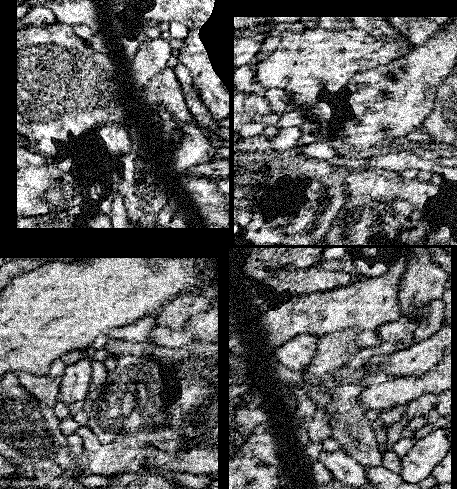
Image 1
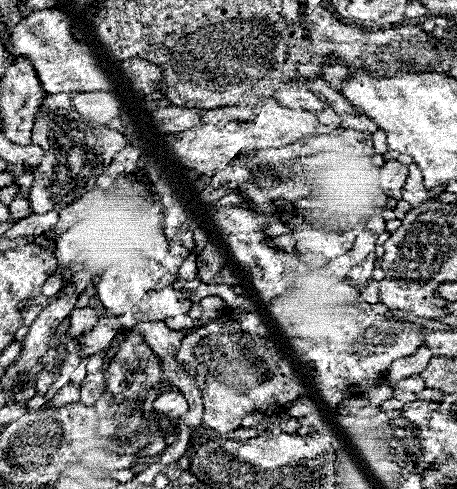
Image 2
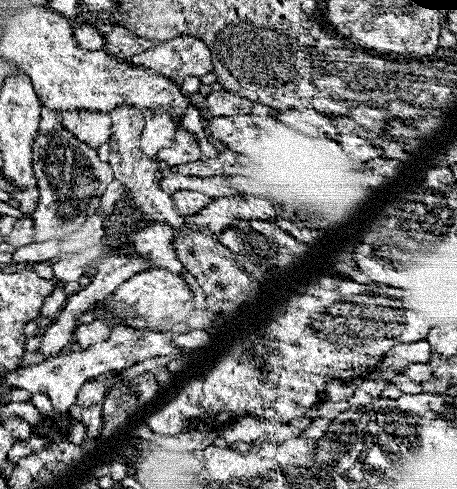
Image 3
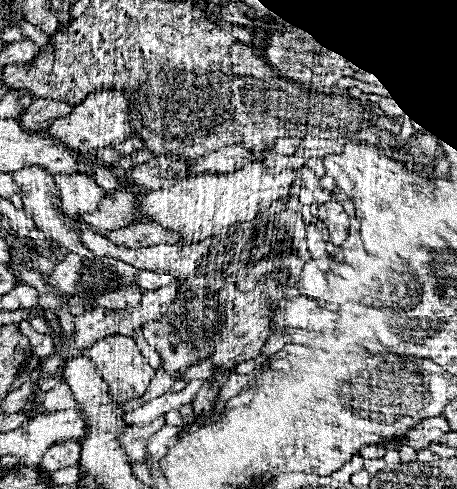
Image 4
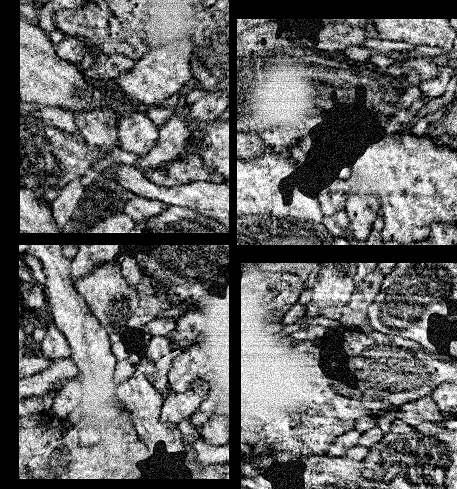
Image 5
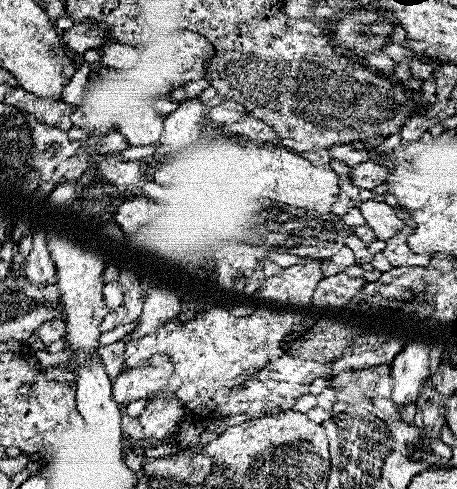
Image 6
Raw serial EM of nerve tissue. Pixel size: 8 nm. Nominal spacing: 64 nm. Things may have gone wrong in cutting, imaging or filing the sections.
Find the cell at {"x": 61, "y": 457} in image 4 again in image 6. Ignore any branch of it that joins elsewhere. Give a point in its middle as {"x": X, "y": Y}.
{"x": 52, "y": 330}

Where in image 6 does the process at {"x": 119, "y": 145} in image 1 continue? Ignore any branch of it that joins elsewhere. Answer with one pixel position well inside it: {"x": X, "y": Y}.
{"x": 133, "y": 385}

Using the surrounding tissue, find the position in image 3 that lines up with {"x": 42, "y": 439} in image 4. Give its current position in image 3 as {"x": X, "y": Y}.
{"x": 76, "y": 374}

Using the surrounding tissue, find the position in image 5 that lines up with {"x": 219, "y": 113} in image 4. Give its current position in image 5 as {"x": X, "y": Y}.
{"x": 245, "y": 92}

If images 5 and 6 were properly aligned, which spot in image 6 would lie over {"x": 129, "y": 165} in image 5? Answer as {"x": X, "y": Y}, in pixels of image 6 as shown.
{"x": 126, "y": 163}

